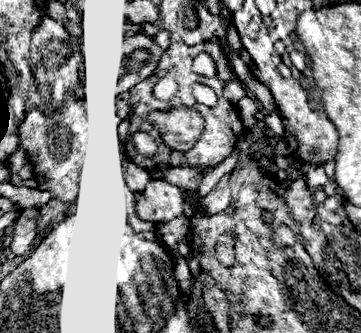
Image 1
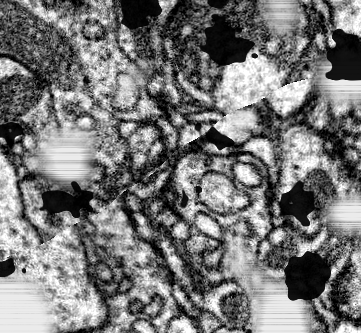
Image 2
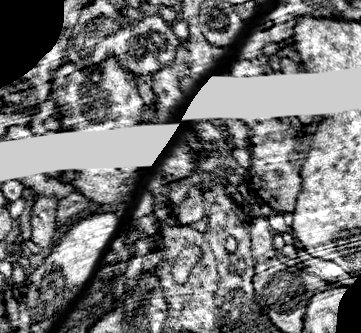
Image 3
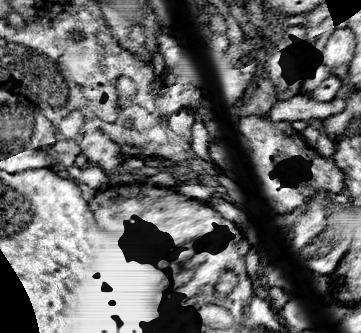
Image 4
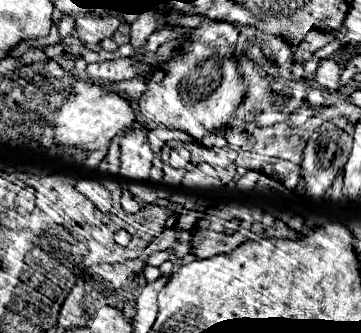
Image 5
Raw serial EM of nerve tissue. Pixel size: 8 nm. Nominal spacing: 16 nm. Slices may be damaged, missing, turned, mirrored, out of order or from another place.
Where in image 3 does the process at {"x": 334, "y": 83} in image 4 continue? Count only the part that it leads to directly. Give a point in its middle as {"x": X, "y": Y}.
{"x": 14, "y": 190}

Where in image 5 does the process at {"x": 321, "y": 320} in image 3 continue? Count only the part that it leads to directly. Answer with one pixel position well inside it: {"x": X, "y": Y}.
{"x": 102, "y": 322}

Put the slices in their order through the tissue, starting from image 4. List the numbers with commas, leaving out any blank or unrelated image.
4, 1, 3, 2, 5

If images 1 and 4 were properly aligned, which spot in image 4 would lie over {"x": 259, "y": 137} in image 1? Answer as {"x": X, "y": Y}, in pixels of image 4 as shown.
{"x": 202, "y": 175}

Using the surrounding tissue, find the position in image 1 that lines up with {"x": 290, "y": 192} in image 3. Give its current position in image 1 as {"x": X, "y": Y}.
{"x": 329, "y": 141}

